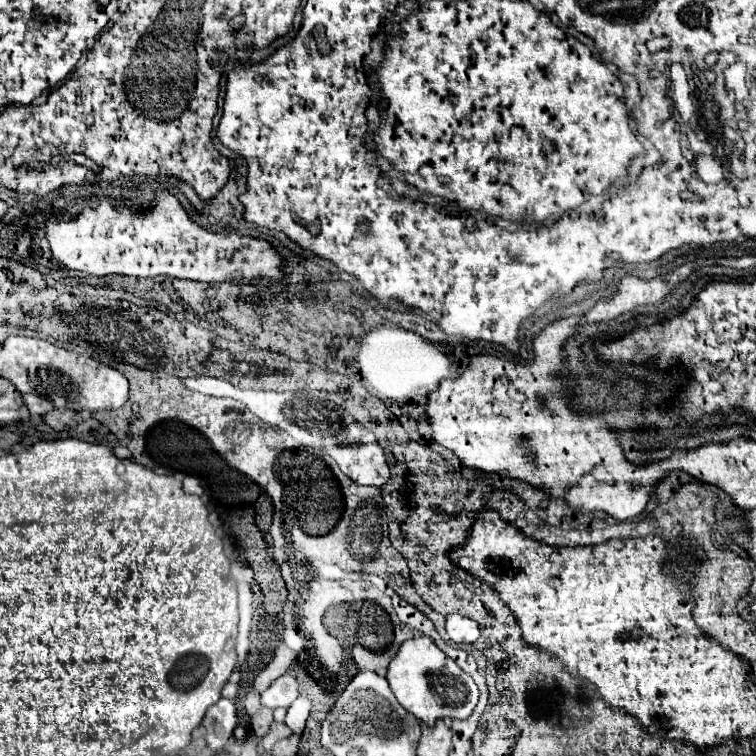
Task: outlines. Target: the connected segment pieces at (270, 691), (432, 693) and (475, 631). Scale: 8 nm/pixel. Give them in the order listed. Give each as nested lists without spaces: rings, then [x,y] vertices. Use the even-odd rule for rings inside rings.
[[[283,674],[281,678],[277,678],[263,694],[261,694],[261,704],[267,708],[289,708],[291,702],[299,696],[297,690],[297,680],[291,674]]]
[[[411,638],[405,640],[391,660],[387,670],[389,686],[397,698],[397,702],[415,714],[427,726],[433,726],[439,718],[467,718],[477,704],[477,684],[471,676],[467,676],[455,660],[443,654],[431,638]]]
[[[461,614],[447,616],[447,636],[457,644],[473,644],[479,638],[479,626],[475,620]]]

